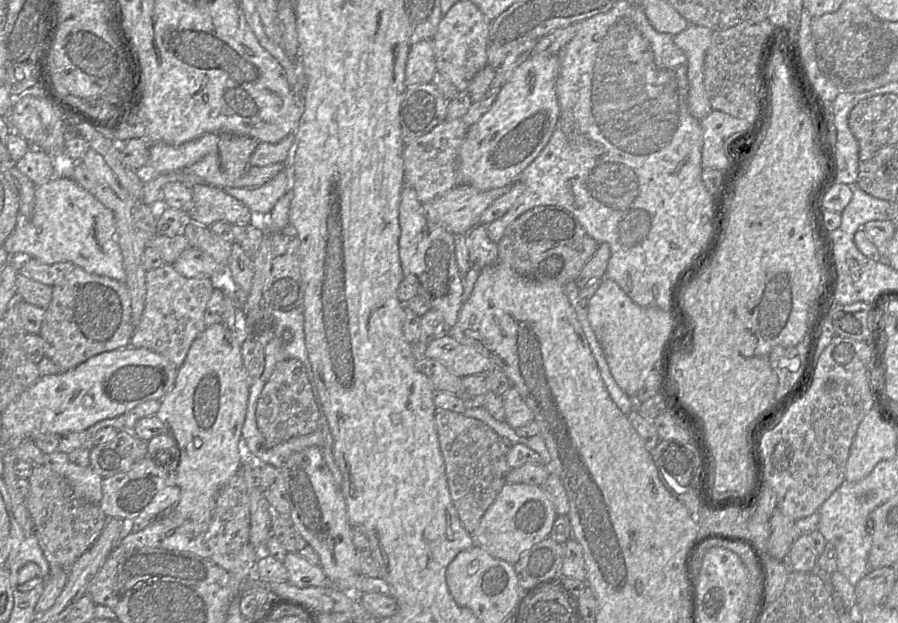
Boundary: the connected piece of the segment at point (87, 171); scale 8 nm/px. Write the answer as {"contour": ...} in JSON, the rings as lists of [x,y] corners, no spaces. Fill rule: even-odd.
{"contour":[[[92,148],[87,151],[82,159],[76,161],[72,178],[114,215],[116,238],[123,255],[123,265],[126,272],[125,283],[131,298],[131,323],[135,328],[139,324],[145,308],[147,290],[147,271],[143,267],[142,257],[145,249],[149,247],[149,241],[156,235],[156,222],[166,209],[166,204],[164,201],[154,202],[150,207],[132,197],[120,186],[115,174],[104,158]]]}

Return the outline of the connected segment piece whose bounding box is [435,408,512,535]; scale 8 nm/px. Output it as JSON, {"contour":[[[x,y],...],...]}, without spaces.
{"contour":[[[436,408],[435,423],[451,499],[463,527],[472,535],[486,510],[507,483],[506,478],[511,468],[506,454],[512,447],[507,447],[504,455],[498,434],[480,420],[463,414]]]}

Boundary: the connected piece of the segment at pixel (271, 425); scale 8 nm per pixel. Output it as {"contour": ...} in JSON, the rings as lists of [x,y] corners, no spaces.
{"contour":[[[297,359],[277,364],[259,396],[256,421],[265,440],[265,448],[272,448],[291,438],[311,434],[319,429],[320,410],[303,363]]]}

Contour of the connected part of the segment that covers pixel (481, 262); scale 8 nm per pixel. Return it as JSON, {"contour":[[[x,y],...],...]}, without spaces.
{"contour":[[[477,224],[466,234],[470,266],[479,271],[498,262],[497,244],[488,237],[486,226]]]}

